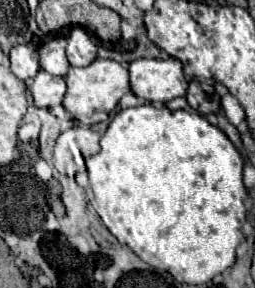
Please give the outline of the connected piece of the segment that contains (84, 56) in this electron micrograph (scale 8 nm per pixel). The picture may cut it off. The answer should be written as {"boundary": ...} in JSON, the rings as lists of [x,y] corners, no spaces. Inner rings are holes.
{"boundary":[[[75,26],[67,38],[67,60],[71,66],[89,66],[97,56],[97,46],[93,44],[87,30]]]}

